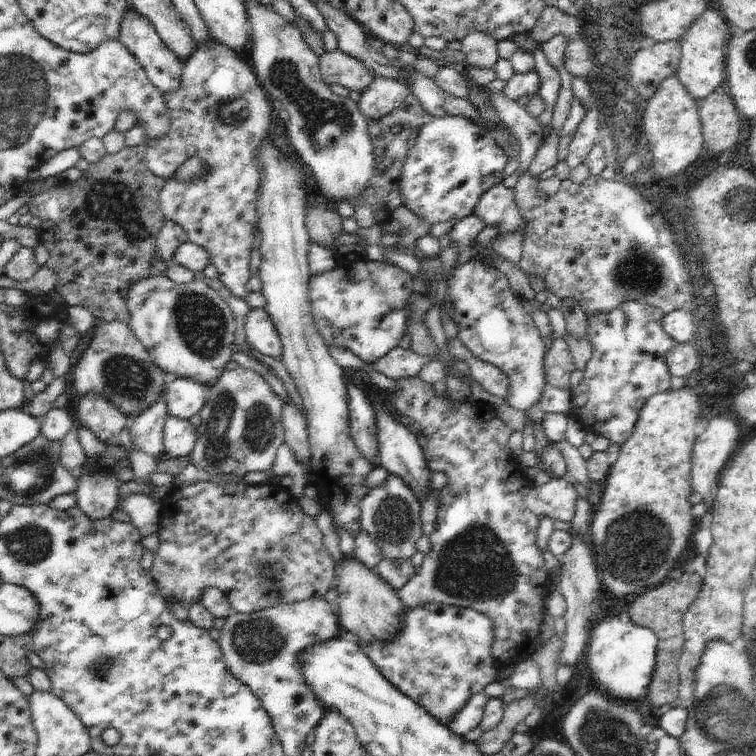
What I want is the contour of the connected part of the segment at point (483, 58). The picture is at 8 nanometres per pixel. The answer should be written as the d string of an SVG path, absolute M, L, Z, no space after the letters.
M471 30L465 38L461 38L459 50L465 56L463 70L475 68L475 66L477 68L493 68L493 64L499 60L497 40L479 30Z

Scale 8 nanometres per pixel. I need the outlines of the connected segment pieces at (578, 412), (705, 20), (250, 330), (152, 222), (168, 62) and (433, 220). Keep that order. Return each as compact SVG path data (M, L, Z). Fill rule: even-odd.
M623 300L609 312L585 314L585 340L589 340L591 344L591 358L585 362L579 384L571 390L571 416L581 424L585 434L593 432L597 436L605 436L611 444L625 442L631 434L631 428L637 420L637 412L643 402L655 392L669 390L671 374L665 366L665 356L671 346L675 346L675 340L663 332L663 316L665 314L659 308L641 304L639 300Z
M705 10L677 40L679 44L679 64L677 64L677 80L683 84L687 94L693 102L703 100L707 94L711 94L721 82L725 82L725 44L733 36L733 30L725 22L721 12Z
M255 308L247 312L245 318L245 334L243 334L245 346L251 350L257 350L263 356L275 358L277 362L283 358L283 344L281 338L267 314L265 308Z
M145 142L133 148L123 146L119 152L103 156L99 162L91 164L75 184L59 182L49 190L35 194L27 202L31 216L41 220L39 240L43 240L43 246L49 250L49 260L45 266L55 270L59 276L55 292L63 298L69 310L73 306L91 310L95 320L101 322L129 324L131 316L127 308L127 292L135 282L149 278L149 264L157 248L157 234L165 224L165 214L157 206L165 180L147 168L145 150Z
M127 8L127 12L123 14L123 20L121 20L121 28L119 28L117 40L137 58L137 62L141 64L145 76L149 78L149 82L161 94L169 96L169 94L173 94L179 88L179 84L181 84L181 72L183 72L183 62L161 42L161 38L157 36L153 24L149 22L149 18L141 16L133 8Z
M463 116L435 118L419 130L405 158L399 182L403 198L401 206L409 208L431 226L449 220L463 220L473 214L481 194L493 184L503 182L507 172L507 156L481 124Z

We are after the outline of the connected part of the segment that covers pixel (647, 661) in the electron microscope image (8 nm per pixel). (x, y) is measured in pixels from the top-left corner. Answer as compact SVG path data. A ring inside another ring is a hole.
M615 616L603 618L595 628L591 628L587 636L585 660L593 674L593 678L605 688L605 694L637 704L639 698L647 696L647 688L651 684L651 674L655 668L655 650L657 650L657 636L649 628L639 628L635 624L623 624Z

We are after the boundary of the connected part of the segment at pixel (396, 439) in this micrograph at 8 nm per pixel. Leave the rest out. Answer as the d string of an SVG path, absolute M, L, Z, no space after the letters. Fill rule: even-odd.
M373 398L373 408L377 412L377 444L379 444L379 462L381 468L387 470L389 476L401 476L401 480L405 480L407 486L411 486L411 490L417 494L419 502L421 502L421 528L423 528L423 536L431 536L437 530L437 506L439 506L439 494L429 492L429 478L431 472L425 470L425 454L423 448L417 446L415 436L397 420L393 418L377 398Z

